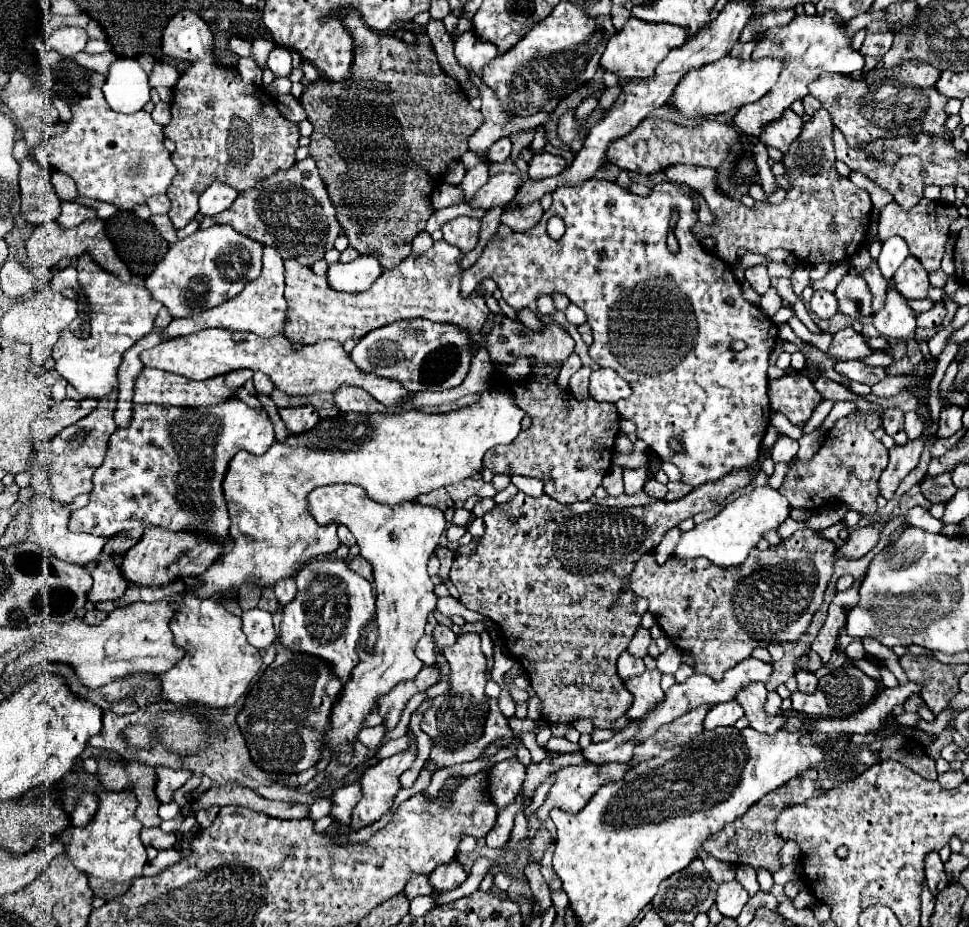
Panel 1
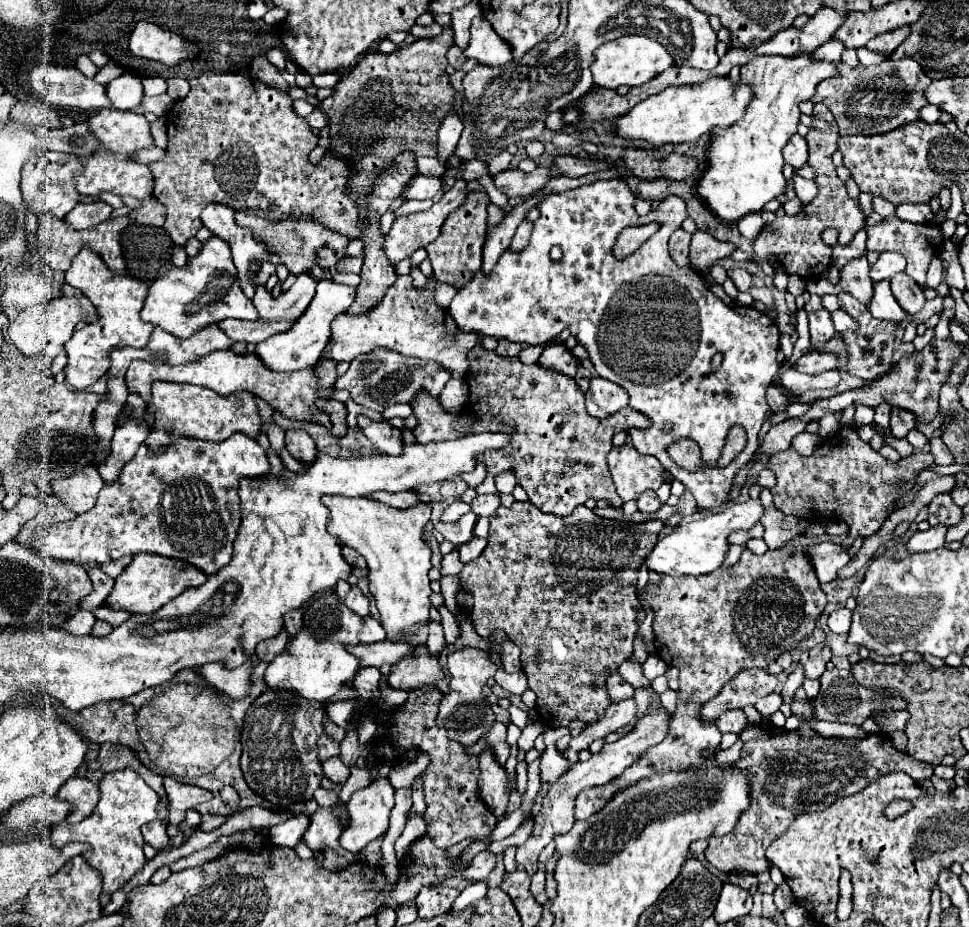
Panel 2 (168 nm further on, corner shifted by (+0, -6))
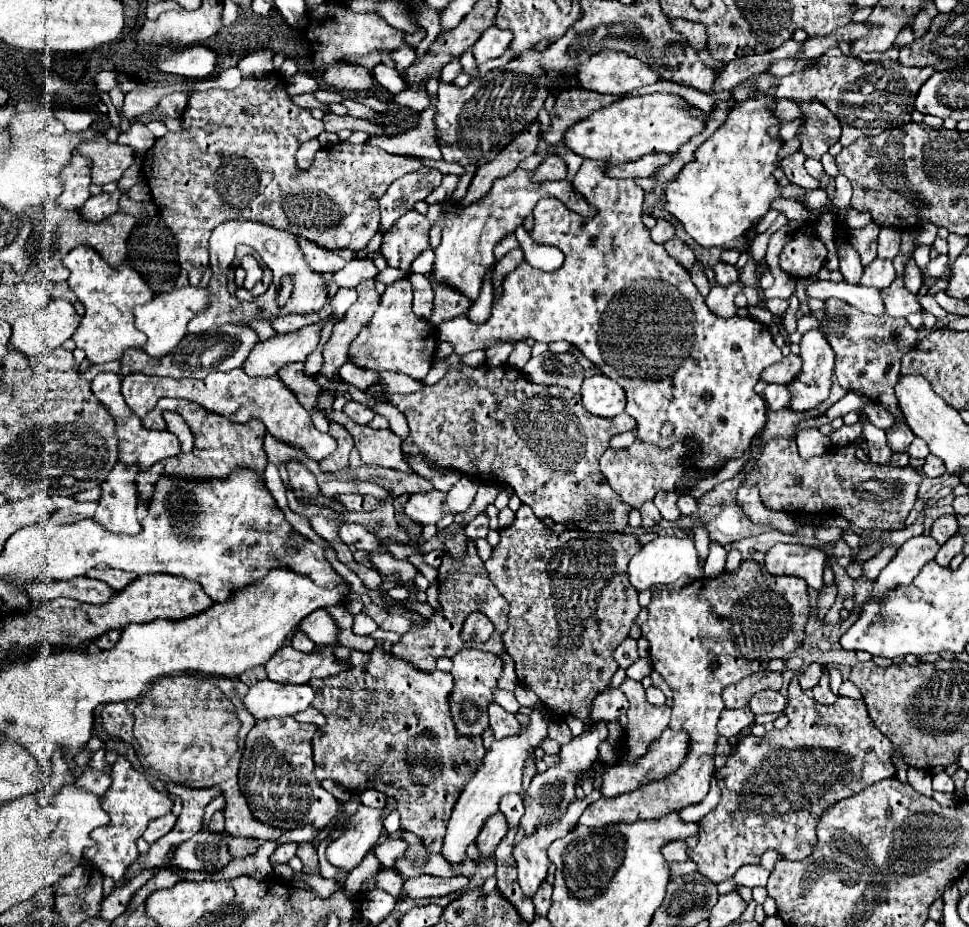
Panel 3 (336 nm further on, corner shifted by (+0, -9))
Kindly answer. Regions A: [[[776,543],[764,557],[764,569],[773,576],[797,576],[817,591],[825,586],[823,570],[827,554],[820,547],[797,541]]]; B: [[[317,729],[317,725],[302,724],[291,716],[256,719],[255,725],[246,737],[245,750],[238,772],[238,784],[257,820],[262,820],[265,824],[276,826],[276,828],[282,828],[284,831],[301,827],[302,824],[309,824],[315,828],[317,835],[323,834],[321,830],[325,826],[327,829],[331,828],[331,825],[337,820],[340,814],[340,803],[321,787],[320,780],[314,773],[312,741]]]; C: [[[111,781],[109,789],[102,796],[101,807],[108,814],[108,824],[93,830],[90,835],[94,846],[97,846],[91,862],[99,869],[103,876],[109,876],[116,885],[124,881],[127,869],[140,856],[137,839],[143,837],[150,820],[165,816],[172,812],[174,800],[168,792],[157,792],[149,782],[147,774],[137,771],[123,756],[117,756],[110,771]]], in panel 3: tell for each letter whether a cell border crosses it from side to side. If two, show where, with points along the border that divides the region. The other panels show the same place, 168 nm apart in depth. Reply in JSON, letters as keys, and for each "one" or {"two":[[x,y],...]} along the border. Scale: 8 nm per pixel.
{"A":"one","B":"one","C":"one"}

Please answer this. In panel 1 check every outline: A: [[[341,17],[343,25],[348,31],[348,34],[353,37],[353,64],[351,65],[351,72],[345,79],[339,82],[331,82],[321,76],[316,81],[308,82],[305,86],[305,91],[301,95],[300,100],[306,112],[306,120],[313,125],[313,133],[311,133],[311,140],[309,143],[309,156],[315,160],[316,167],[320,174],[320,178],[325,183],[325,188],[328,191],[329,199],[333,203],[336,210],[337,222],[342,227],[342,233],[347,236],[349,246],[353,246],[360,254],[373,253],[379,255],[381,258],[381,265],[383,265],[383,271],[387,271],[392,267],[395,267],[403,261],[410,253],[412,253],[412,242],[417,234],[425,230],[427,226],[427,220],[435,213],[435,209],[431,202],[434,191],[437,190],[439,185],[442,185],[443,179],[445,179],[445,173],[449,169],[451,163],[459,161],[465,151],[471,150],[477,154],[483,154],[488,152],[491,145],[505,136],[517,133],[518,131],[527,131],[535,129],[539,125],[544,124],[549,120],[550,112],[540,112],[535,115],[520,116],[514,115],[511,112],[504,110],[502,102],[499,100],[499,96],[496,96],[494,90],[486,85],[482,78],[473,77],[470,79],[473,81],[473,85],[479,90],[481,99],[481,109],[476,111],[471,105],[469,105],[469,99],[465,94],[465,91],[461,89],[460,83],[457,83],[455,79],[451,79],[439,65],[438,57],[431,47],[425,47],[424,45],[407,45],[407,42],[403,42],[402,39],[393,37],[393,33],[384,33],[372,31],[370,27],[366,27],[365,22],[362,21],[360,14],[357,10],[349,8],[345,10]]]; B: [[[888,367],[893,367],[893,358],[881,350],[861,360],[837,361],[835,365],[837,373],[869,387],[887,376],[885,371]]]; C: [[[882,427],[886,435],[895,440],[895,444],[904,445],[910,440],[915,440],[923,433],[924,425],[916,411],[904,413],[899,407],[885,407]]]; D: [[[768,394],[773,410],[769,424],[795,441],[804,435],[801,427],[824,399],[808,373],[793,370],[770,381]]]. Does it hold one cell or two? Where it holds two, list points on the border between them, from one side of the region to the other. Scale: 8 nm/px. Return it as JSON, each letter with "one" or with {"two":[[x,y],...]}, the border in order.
{"A":{"two":[[480,109],[483,121],[482,125],[468,139],[470,149]]},"B":{"two":[[860,361],[864,361],[869,365],[888,366]]},"C":{"two":[[904,413],[903,429],[910,439]]},"D":{"two":[[773,410],[779,410],[800,427]]}}

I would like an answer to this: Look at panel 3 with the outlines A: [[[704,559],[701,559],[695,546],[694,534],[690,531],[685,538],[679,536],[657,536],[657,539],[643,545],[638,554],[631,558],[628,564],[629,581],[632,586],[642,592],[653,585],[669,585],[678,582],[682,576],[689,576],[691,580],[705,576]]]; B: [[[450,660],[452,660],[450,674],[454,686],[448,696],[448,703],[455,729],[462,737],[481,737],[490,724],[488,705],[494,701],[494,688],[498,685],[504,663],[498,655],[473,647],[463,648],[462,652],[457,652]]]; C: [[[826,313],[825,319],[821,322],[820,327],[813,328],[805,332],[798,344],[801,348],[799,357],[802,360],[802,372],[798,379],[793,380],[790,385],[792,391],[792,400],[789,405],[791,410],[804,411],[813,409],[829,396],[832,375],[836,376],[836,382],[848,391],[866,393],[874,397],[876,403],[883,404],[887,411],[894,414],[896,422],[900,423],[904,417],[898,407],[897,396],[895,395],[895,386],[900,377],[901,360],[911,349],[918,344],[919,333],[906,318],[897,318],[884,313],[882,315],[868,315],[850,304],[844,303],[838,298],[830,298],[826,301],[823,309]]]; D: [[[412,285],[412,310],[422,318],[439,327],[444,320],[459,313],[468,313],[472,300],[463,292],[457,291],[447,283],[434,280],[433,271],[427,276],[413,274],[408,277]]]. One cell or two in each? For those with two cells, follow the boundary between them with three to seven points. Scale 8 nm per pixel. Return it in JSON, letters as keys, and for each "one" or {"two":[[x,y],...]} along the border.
{"A":"one","B":"one","C":{"two":[[819,328],[826,334],[826,340],[834,353],[834,374]]},"D":{"two":[[427,276],[433,292],[432,311],[428,320]]}}

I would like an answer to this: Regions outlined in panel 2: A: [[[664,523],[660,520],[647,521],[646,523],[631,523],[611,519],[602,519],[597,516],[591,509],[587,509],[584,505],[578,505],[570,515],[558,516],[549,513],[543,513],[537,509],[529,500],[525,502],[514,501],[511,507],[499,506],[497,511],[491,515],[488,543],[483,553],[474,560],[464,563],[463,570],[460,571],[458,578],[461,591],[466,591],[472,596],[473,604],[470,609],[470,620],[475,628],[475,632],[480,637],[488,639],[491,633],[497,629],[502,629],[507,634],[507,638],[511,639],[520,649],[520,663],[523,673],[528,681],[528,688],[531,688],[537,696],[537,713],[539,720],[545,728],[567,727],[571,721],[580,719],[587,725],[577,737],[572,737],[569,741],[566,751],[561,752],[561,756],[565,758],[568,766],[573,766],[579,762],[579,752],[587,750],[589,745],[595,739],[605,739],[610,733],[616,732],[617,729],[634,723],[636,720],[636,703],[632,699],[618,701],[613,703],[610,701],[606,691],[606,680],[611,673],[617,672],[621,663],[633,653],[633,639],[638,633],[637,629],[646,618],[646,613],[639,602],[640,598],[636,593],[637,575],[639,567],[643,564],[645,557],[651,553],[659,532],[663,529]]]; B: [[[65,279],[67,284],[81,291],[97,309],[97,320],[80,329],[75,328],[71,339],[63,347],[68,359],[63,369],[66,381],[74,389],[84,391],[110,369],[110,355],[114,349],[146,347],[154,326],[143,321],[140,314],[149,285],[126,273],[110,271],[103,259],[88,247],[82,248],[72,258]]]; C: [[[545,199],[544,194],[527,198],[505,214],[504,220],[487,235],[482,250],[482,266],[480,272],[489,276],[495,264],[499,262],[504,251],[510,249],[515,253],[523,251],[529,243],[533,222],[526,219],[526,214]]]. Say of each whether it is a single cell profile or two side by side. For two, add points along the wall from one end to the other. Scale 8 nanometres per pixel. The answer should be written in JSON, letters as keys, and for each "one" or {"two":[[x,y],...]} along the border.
{"A":{"two":[[611,701],[601,716],[587,724]]},"B":"one","C":{"two":[[526,219],[514,230],[509,248]]}}

